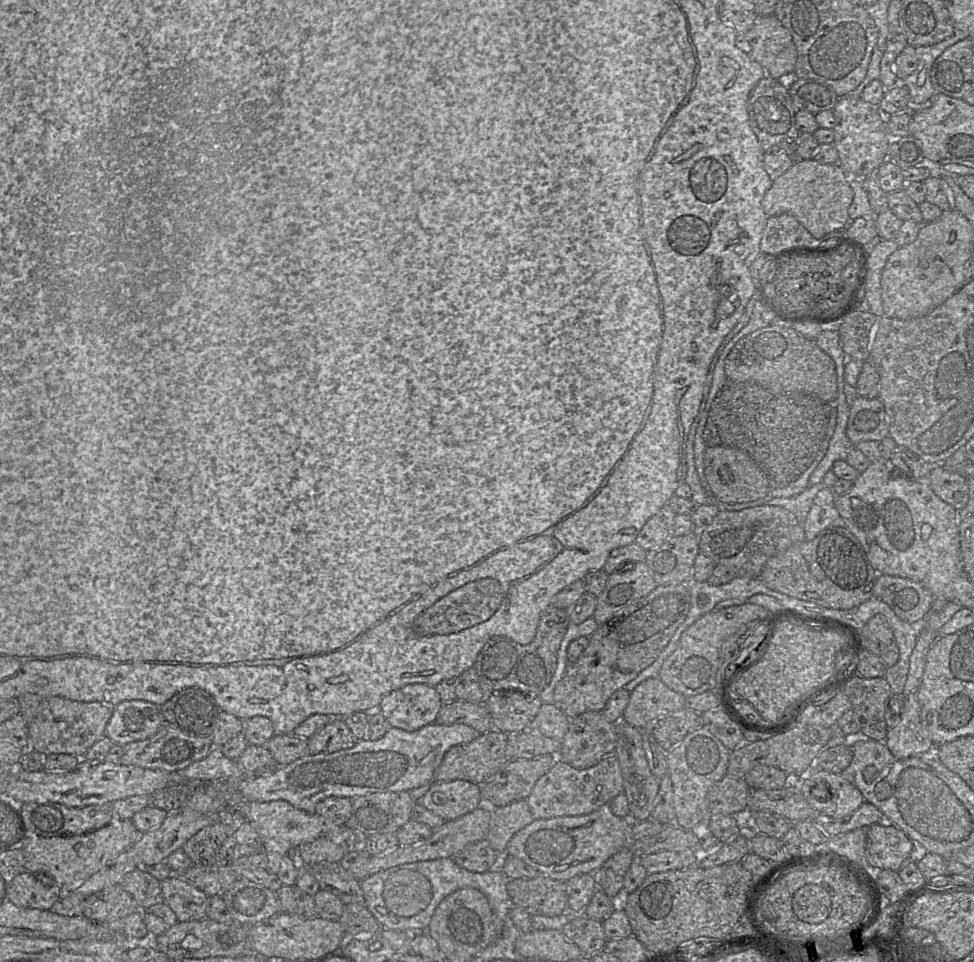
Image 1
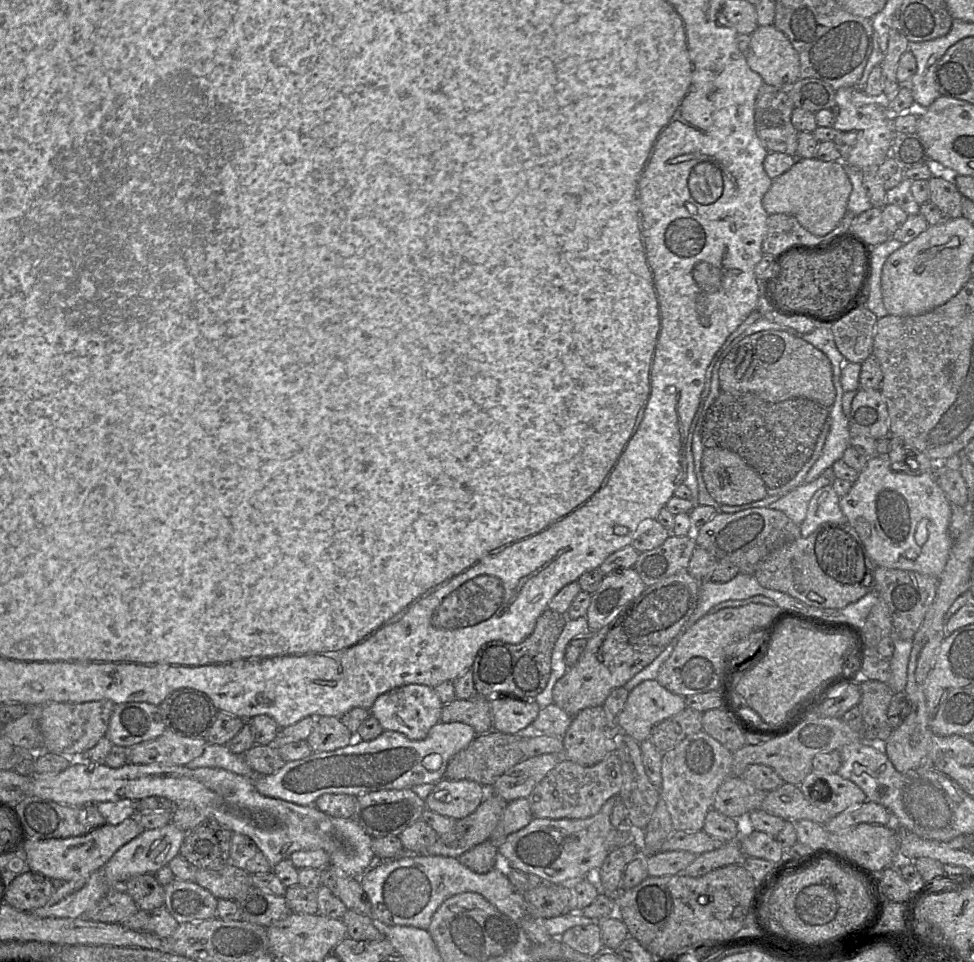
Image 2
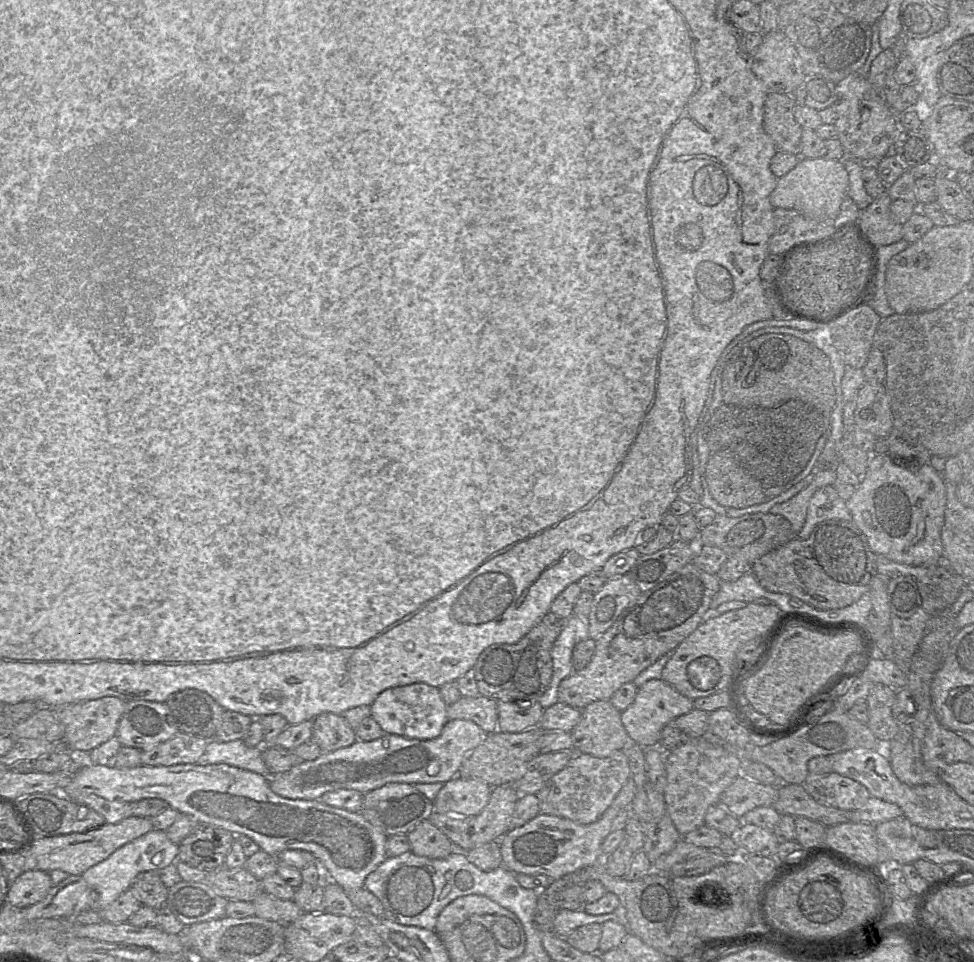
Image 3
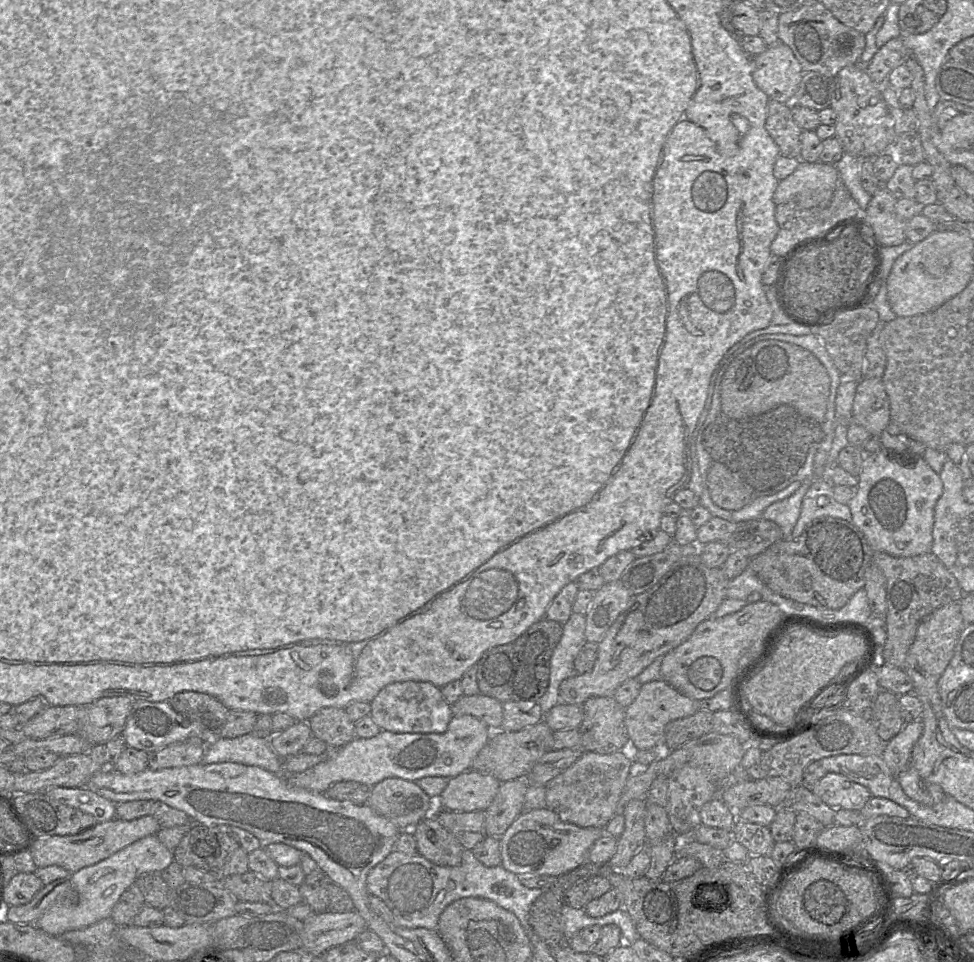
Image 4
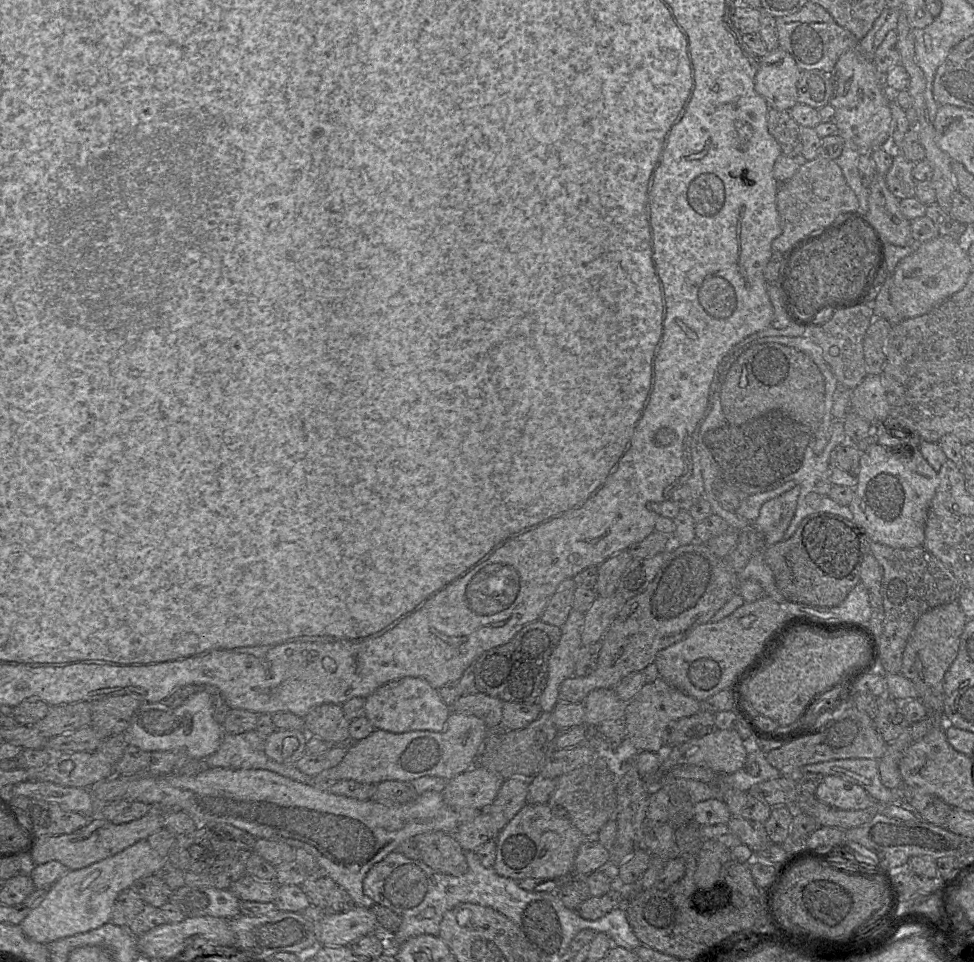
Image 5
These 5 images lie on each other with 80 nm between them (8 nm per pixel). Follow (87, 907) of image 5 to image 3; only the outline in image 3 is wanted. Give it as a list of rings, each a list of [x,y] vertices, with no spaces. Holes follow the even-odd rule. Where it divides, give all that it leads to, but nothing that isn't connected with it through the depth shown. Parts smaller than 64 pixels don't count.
[[[156,829],[118,848],[107,859],[90,867],[82,874],[84,880],[97,892],[97,909],[89,910],[103,910],[130,889],[139,874],[158,871],[175,863],[178,852],[179,845],[171,842],[165,831]]]

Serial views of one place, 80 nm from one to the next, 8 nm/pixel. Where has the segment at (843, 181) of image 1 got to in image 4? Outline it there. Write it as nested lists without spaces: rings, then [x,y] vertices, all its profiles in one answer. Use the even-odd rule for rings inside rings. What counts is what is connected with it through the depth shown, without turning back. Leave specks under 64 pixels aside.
[[[801,161],[796,170],[778,182],[774,192],[775,205],[794,202],[804,208],[829,205],[839,173],[833,164]]]

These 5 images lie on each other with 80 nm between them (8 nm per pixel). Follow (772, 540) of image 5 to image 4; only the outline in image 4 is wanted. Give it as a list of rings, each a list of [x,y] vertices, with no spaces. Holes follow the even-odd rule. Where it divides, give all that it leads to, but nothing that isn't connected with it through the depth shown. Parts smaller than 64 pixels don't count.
[[[812,480],[799,481],[801,487],[791,496],[769,505],[762,518],[775,522],[782,531],[782,539],[790,538],[793,528],[799,518],[802,500],[812,485]]]

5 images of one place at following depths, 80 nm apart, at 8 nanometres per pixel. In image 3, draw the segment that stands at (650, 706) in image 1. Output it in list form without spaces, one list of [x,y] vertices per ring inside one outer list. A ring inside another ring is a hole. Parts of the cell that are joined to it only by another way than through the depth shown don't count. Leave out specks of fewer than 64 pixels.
[[[650,679],[638,688],[633,703],[621,712],[621,720],[630,742],[636,743],[644,749],[655,748],[658,747],[660,734],[665,725],[693,709],[693,700],[680,694],[661,679]]]

